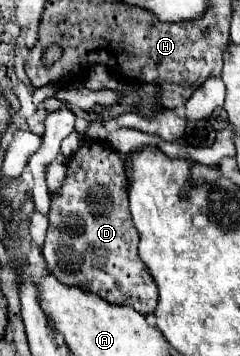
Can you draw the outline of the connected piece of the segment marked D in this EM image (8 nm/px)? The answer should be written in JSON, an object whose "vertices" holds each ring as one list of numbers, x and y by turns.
{"vertices":[[83,142,69,158,61,194,51,200,43,256,47,270,61,284,93,292,109,304,131,306,147,316,157,306,157,284,137,254,139,234,129,214,125,184,121,156,105,142]]}

